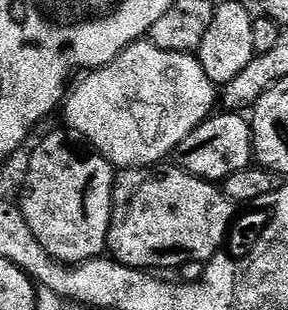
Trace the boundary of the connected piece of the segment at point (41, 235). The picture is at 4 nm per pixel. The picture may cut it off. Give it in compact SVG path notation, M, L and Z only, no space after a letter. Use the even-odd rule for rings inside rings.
M54 131L35 145L26 167L26 184L20 198L22 216L36 241L61 263L83 263L99 258L107 250L116 169L101 155L89 154L77 155L69 141Z

